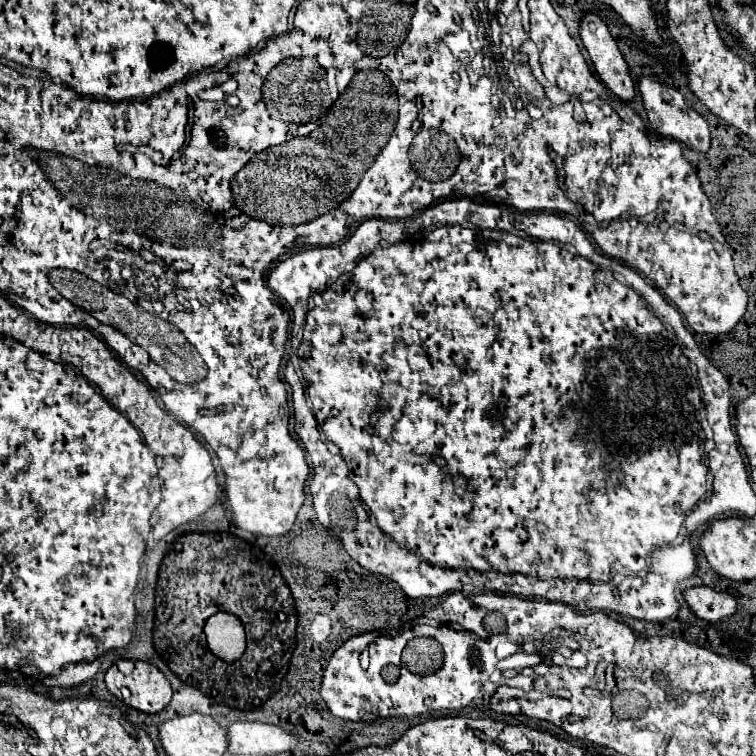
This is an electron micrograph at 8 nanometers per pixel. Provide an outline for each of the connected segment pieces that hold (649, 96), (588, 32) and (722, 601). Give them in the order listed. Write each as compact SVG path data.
M641 77L639 79L639 93L641 93L641 101L643 101L643 107L647 111L647 119L649 119L649 125L663 137L669 137L669 139L675 139L679 143L685 143L687 147L695 149L695 151L707 151L709 149L709 141L711 141L711 133L709 133L709 125L707 121L695 111L691 109L683 95L673 89L673 87L667 87L663 83L659 83L657 79L653 77Z
M595 13L583 15L579 23L579 35L599 79L619 99L631 101L635 97L635 83L629 77L627 63L601 17Z
M705 585L683 591L683 597L689 609L699 619L705 619L705 621L719 621L735 613L735 603L737 603L735 597L731 597L729 593L721 593L711 587L705 587Z

